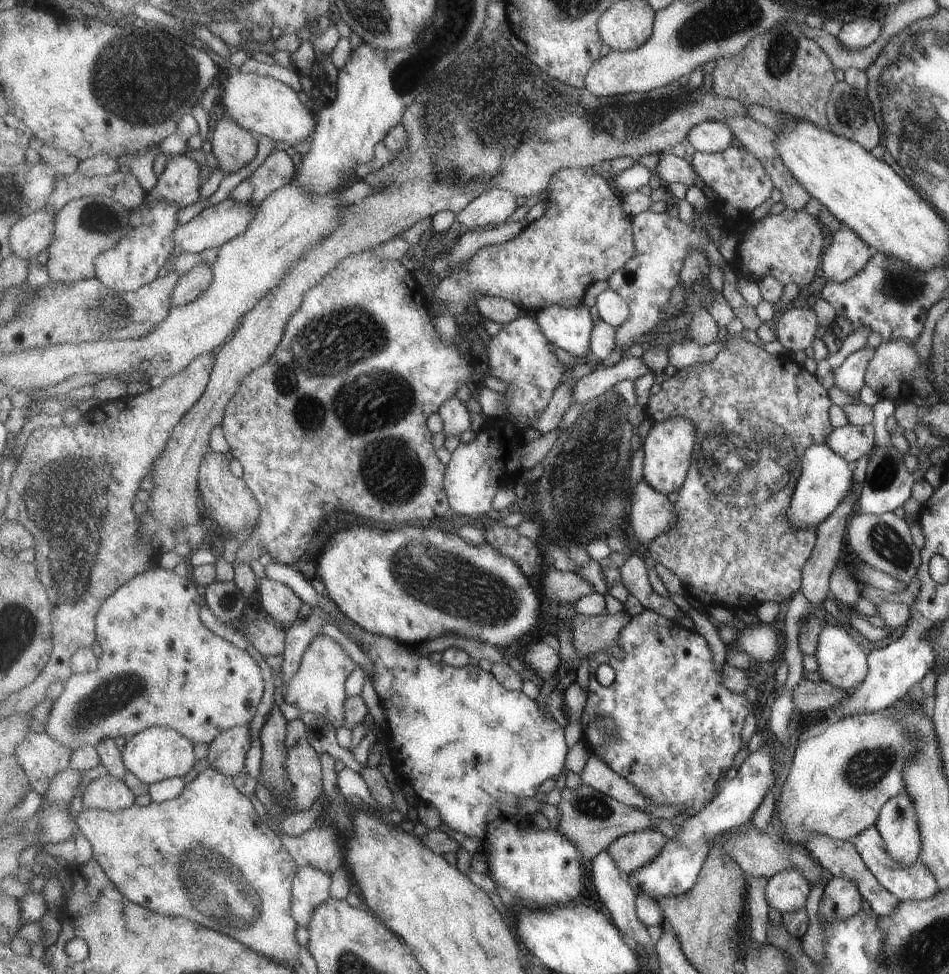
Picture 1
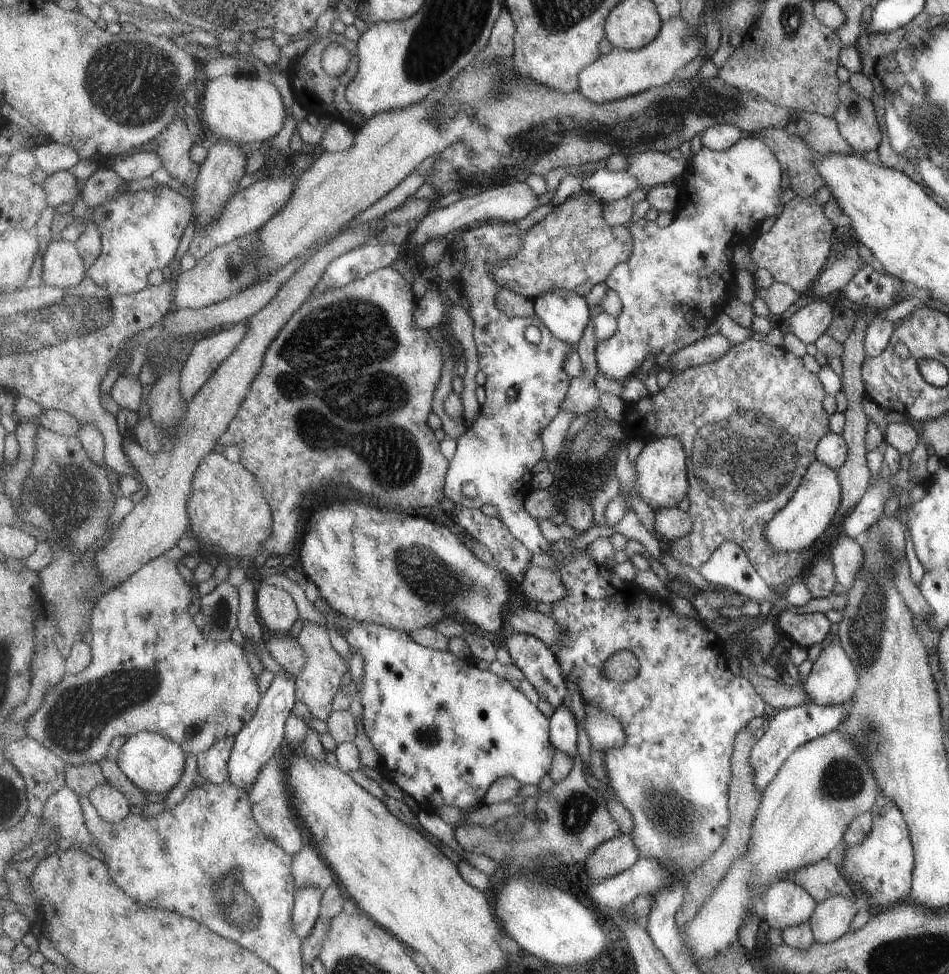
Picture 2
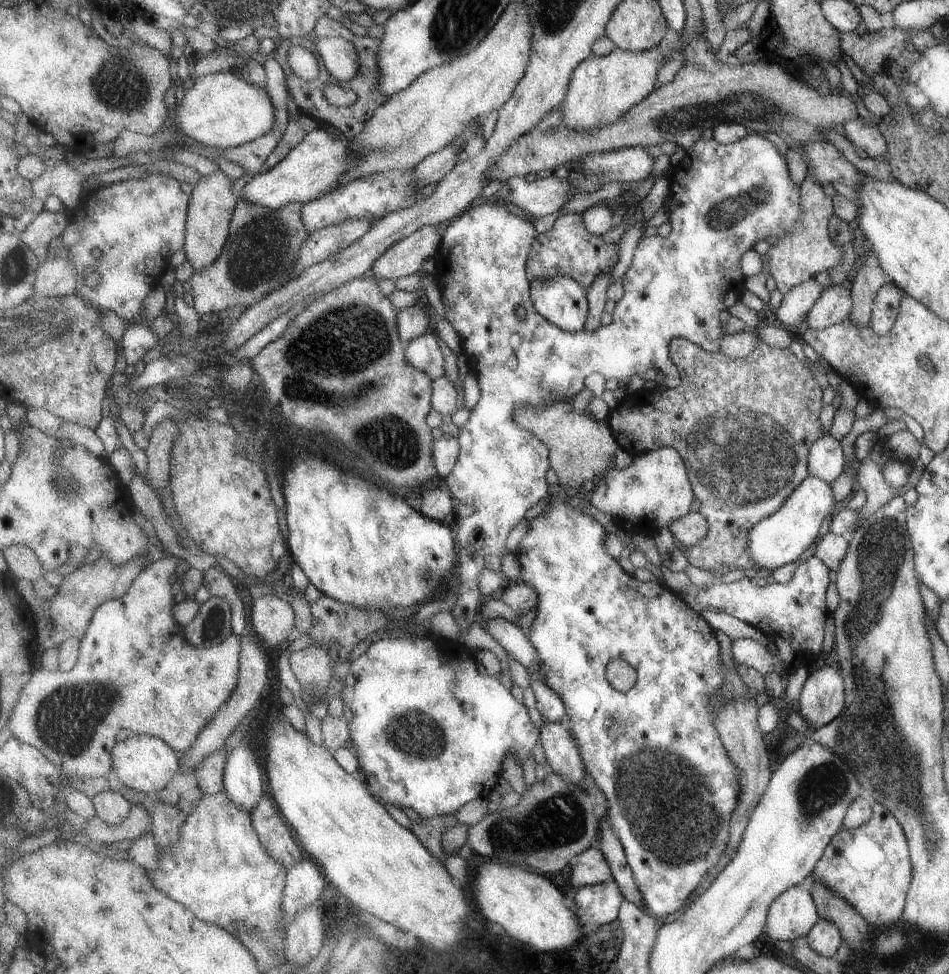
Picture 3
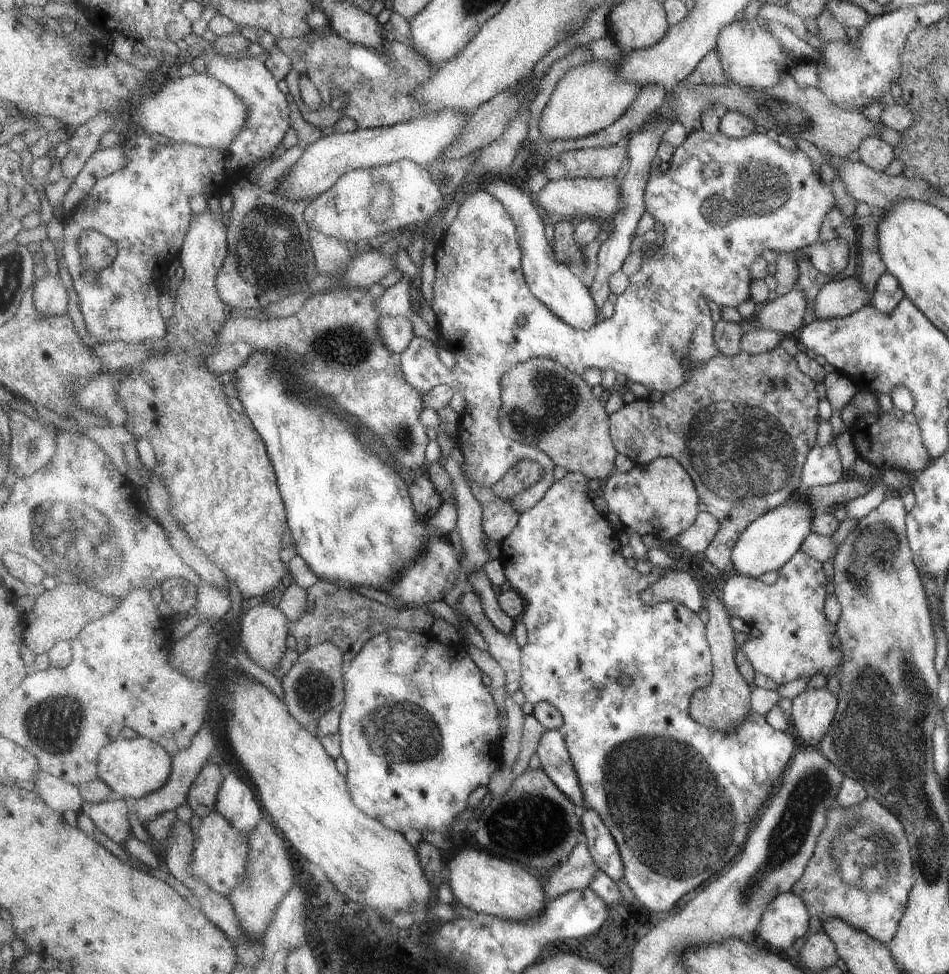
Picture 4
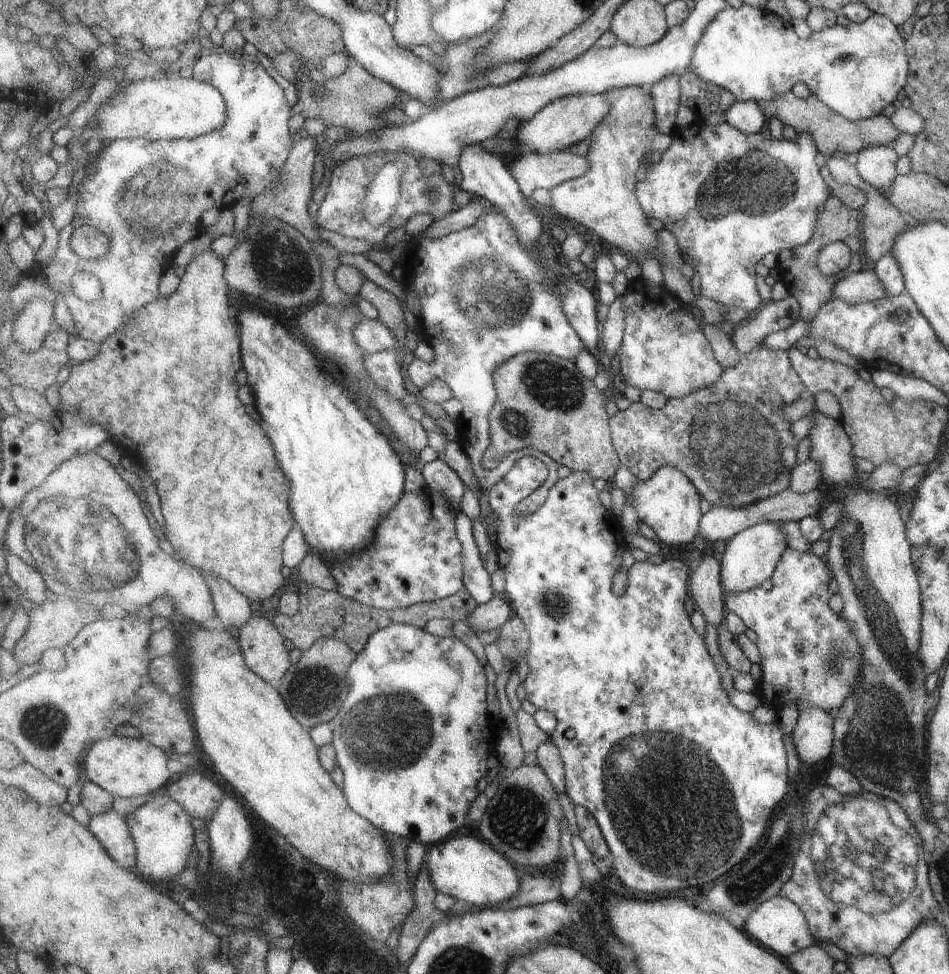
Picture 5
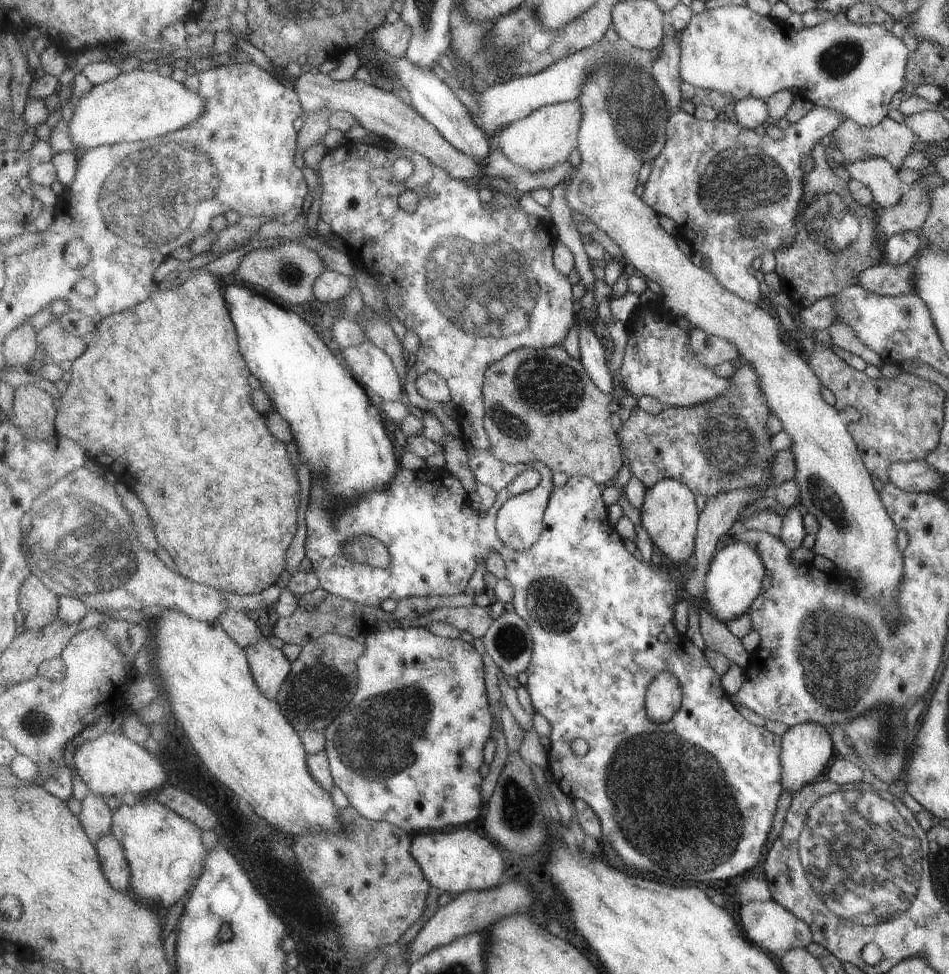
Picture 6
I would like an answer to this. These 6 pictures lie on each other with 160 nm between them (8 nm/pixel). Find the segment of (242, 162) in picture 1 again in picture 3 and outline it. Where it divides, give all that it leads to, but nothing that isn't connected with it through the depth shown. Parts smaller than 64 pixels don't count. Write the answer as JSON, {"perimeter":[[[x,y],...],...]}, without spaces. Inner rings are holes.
{"perimeter":[[[218,169],[210,176],[203,176],[192,190],[184,252],[194,270],[213,266],[213,262],[220,258],[221,252],[225,249],[231,231],[232,218],[240,201],[240,196],[235,196],[233,192],[233,181],[225,172]]]}

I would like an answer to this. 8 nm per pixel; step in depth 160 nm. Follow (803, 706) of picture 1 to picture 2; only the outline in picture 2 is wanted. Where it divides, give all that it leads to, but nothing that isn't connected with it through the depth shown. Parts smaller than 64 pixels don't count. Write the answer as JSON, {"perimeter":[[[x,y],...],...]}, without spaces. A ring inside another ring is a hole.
{"perimeter":[[[745,670],[744,676],[755,688],[757,695],[764,700],[764,704],[769,704],[773,708],[787,709],[799,706],[799,704],[811,703],[811,698],[807,696],[805,688],[800,683],[788,686],[747,670]]]}

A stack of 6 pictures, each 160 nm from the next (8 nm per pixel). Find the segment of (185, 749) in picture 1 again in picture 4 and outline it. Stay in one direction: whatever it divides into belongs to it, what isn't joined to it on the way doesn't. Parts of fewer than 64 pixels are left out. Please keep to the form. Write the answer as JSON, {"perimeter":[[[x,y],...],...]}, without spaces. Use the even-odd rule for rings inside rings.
{"perimeter":[[[139,735],[136,738],[119,738],[104,746],[100,752],[99,778],[103,779],[119,797],[134,802],[159,790],[169,780],[173,756],[161,743]]]}

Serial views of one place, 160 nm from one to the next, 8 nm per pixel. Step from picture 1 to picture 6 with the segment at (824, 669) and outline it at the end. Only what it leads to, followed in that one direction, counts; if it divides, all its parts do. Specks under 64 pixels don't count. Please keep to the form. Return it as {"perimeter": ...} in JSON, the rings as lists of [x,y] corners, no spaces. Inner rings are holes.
{"perimeter":[[[799,723],[782,729],[780,738],[783,740],[783,745],[780,746],[780,785],[784,786],[785,792],[792,797],[825,770],[833,754],[833,744],[829,740],[827,729],[815,723]]]}

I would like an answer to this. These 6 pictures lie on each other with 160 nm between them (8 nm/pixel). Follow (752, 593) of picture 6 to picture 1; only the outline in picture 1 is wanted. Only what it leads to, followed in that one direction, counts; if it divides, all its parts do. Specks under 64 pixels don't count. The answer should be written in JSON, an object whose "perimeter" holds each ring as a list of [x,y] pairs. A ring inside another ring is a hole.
{"perimeter":[[[821,442],[805,450],[805,470],[801,470],[800,474],[801,482],[796,482],[797,494],[792,494],[793,506],[789,506],[789,522],[796,528],[803,528],[803,525],[818,526],[831,516],[850,491],[852,465],[836,454],[827,443]]]}

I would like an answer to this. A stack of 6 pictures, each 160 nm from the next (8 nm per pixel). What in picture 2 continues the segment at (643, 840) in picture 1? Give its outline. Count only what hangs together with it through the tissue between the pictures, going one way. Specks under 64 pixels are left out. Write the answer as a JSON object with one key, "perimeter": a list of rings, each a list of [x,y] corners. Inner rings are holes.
{"perimeter":[[[631,833],[605,842],[587,858],[586,872],[594,880],[611,879],[622,874],[641,858]]]}

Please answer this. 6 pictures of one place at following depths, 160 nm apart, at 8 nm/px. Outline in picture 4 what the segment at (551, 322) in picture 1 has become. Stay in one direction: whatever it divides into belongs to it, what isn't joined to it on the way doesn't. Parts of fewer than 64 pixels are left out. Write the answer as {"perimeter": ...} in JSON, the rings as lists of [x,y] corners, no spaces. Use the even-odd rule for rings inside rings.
{"perimeter":[[[499,177],[491,179],[484,185],[486,192],[489,192],[494,198],[497,198],[505,207],[508,208],[516,223],[517,231],[520,234],[520,246],[524,251],[522,257],[522,266],[524,274],[528,280],[529,289],[545,302],[557,317],[577,329],[587,331],[596,326],[600,320],[600,312],[593,299],[590,288],[582,281],[580,276],[575,276],[565,262],[557,259],[556,252],[552,248],[549,238],[546,236],[545,217],[539,214],[535,206],[534,196],[525,194],[519,186],[513,182],[501,180]]]}

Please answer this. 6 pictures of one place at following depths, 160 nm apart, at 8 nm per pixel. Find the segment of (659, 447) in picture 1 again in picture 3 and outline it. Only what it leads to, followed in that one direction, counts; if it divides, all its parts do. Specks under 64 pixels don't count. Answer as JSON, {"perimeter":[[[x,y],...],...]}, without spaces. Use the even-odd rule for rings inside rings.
{"perimeter":[[[661,447],[634,456],[629,466],[611,469],[597,486],[590,500],[592,506],[611,514],[630,534],[639,530],[639,524],[647,533],[669,528],[673,522],[691,513],[691,504],[696,499],[685,460],[679,450],[672,447]]]}

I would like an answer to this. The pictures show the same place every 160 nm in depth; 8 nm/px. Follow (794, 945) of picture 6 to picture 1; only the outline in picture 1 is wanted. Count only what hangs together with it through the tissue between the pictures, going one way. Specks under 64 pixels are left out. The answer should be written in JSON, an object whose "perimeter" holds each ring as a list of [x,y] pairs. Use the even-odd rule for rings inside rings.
{"perimeter":[[[783,868],[767,879],[765,900],[767,907],[774,908],[780,914],[799,910],[805,905],[810,891],[808,879],[795,868]]]}

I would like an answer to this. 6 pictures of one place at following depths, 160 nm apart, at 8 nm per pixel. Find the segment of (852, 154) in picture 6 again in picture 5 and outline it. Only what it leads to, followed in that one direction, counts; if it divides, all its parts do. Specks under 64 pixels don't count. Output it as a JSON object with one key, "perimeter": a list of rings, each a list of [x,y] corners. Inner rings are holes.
{"perimeter":[[[789,90],[769,101],[759,101],[757,104],[767,120],[775,117],[782,122],[783,126],[787,124],[797,133],[808,132],[808,135],[811,135],[816,141],[816,149],[822,152],[825,158],[833,154],[839,156],[849,153],[857,154],[862,149],[868,149],[869,146],[890,146],[890,142],[900,135],[900,131],[896,130],[891,119],[886,118],[883,114],[851,122],[825,106],[825,103],[822,103],[813,93],[805,99],[799,99]]]}

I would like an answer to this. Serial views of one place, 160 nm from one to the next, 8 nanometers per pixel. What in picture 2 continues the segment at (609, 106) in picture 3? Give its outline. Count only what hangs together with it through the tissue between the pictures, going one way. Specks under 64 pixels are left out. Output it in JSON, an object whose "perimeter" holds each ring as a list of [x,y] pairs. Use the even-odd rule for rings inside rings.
{"perimeter":[[[679,14],[679,16],[675,16],[673,20],[663,22],[661,33],[648,46],[635,51],[627,51],[615,47],[610,54],[602,55],[597,62],[593,62],[593,65],[587,66],[587,68],[581,72],[581,94],[585,94],[586,98],[593,100],[597,105],[606,105],[607,103],[621,101],[621,98],[633,97],[634,95],[645,93],[647,90],[669,84],[669,82],[677,78],[684,66],[687,66],[689,62],[697,58],[697,54],[699,54],[699,50],[701,50],[701,43],[705,43],[705,28],[704,20],[699,26],[697,26],[697,24],[693,26],[693,24],[689,24],[689,22]]]}

